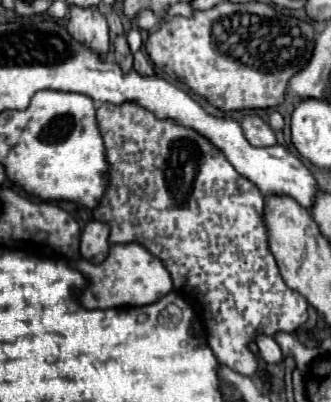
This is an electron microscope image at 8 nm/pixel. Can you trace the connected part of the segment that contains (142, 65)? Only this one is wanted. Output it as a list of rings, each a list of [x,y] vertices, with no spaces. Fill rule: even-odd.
[[[144,51],[134,53],[134,69],[136,69],[138,73],[144,73],[144,75],[154,73],[154,69],[152,69],[152,65],[150,65],[150,61],[148,61],[148,57],[146,57]]]

